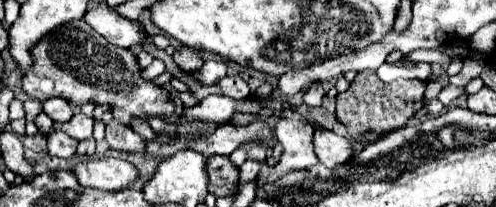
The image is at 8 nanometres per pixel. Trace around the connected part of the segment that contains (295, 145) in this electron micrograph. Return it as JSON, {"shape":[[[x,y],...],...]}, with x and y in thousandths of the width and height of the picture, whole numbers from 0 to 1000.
{"shape":[[[579,531],[554,609],[558,676],[571,696],[571,744],[567,773],[546,821],[546,845],[528,879],[520,860],[520,908],[532,899],[538,879],[554,879],[569,860],[587,821],[619,821],[631,792],[643,792],[643,763],[635,754],[635,705],[631,705],[631,618],[627,589],[607,570],[599,541]]]}

